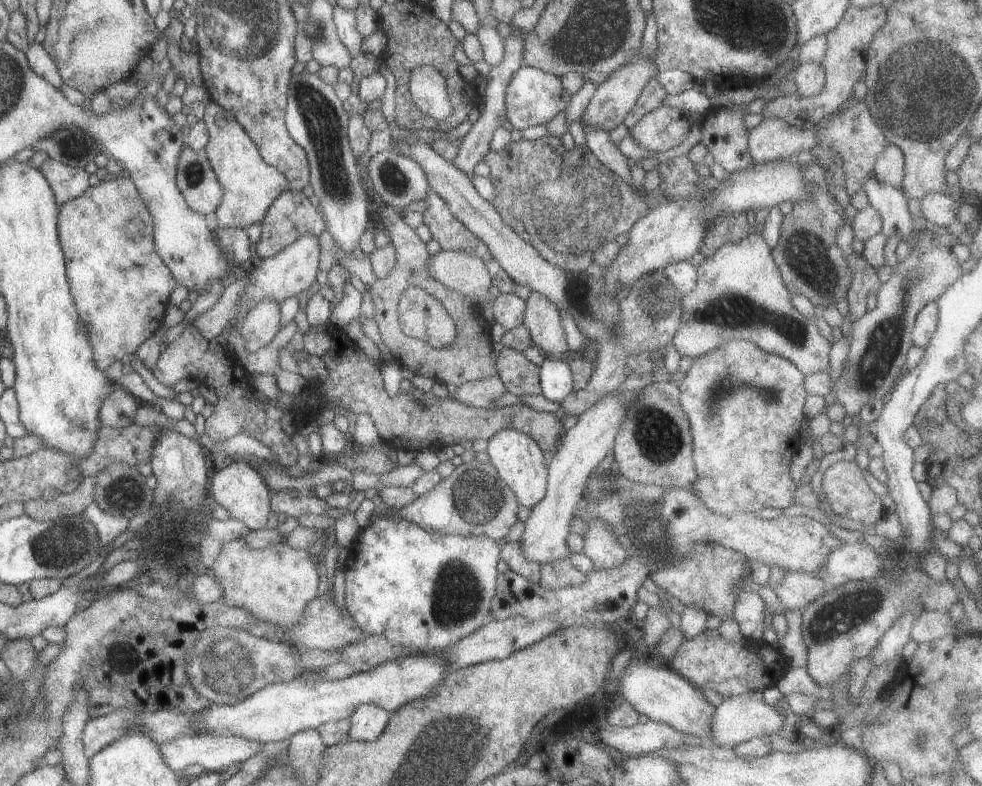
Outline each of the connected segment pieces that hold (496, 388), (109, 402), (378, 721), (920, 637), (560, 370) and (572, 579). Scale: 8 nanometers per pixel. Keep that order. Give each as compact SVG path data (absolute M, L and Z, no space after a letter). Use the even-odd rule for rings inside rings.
M495 374L459 385L450 397L465 406L489 407L493 400L497 400L505 392L501 379Z
M114 383L110 395L99 406L99 427L124 427L133 423L137 410L134 397Z
M363 703L360 704L348 716L349 728L346 739L352 741L372 741L383 732L389 713L378 706Z
M924 610L913 620L913 626L909 631L910 640L916 643L929 642L945 635L960 635L955 628L956 624L951 622L948 612Z
M546 358L539 366L539 388L545 400L560 402L572 388L572 374L566 358Z
M567 558L553 559L550 562L540 564L538 584L541 588L549 590L575 586L585 580L581 573Z

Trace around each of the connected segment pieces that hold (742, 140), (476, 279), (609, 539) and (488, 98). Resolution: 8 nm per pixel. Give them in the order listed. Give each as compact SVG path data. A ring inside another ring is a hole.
M743 104L721 106L702 118L700 142L727 173L743 170L753 163L747 154L748 131L743 126L746 113Z
M441 250L427 258L425 268L427 268L427 276L429 278L433 278L439 284L470 299L489 326L493 324L492 299L489 298L489 287L492 285L492 280L487 274L482 260L479 260L476 256L465 254L465 252L460 250Z
M587 520L587 530L582 535L582 552L589 557L595 569L609 570L619 566L629 554L617 542L618 536L611 530L611 525L603 520Z
M510 27L513 32L508 34L507 38L504 39L503 45L503 58L502 61L494 67L491 67L489 72L487 72L486 85L484 88L483 97L485 102L483 102L483 112L478 116L478 119L471 124L468 131L461 133L459 142L459 148L457 148L457 156L450 160L451 164L461 170L463 174L466 174L469 178L473 175L472 168L479 162L483 161L483 157L489 149L489 141L493 132L501 126L502 121L506 119L505 117L505 88L513 76L513 72L517 70L522 65L522 40L523 33L517 28Z

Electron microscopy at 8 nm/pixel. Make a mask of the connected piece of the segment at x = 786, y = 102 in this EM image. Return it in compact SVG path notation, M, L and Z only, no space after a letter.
M848 5L841 20L828 30L824 35L827 50L821 57L820 64L825 80L821 90L815 96L801 97L796 92L771 99L762 106L762 118L780 118L781 120L793 120L796 116L799 120L811 122L814 128L822 118L827 118L831 113L845 105L847 98L851 96L851 86L861 79L867 58L867 49L878 28L885 22L886 10L879 5L870 7L854 7Z

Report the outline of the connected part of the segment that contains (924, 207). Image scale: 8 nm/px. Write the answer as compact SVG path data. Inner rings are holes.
M929 193L919 199L920 210L923 218L944 230L954 222L955 214L960 204L950 195Z

